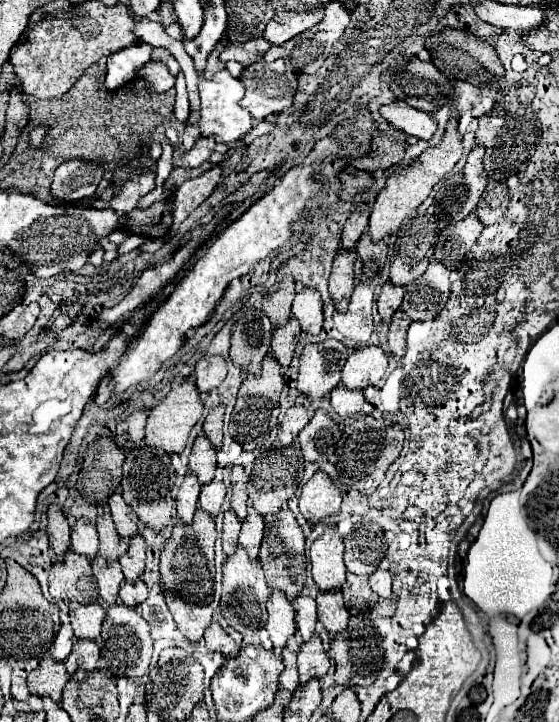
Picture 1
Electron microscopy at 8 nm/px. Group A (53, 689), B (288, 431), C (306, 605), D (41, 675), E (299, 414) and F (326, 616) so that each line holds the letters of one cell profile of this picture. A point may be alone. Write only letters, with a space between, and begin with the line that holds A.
A D
B E
C
F

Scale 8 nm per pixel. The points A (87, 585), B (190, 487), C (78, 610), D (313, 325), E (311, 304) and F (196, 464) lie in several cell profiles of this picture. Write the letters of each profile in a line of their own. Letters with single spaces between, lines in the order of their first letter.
A
B
C
D E
F

